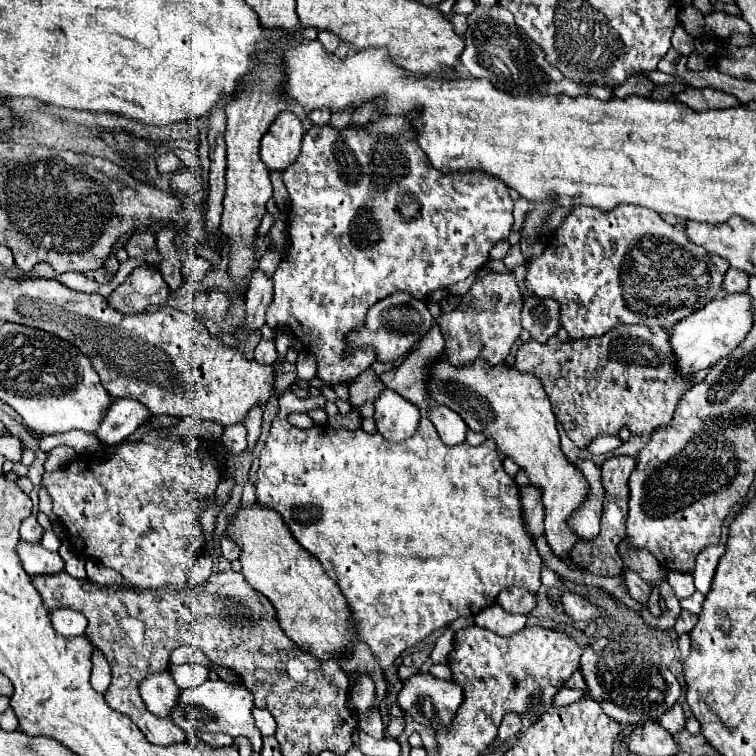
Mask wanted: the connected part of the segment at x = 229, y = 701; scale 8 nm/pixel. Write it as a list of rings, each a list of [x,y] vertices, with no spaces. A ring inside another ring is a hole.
[[[208,679],[198,687],[184,689],[180,701],[180,721],[186,733],[196,735],[202,731],[220,731],[230,737],[248,737],[254,751],[262,749],[262,733],[252,717],[254,695],[242,683],[228,683],[224,679]]]

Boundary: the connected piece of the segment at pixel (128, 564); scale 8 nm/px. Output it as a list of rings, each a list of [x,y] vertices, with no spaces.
[[[150,429],[140,441],[122,441],[114,447],[114,453],[106,459],[100,457],[76,457],[64,469],[44,473],[42,483],[52,497],[52,511],[68,529],[70,545],[76,553],[96,559],[102,565],[118,571],[130,587],[156,589],[174,587],[182,589],[194,565],[194,559],[206,551],[204,529],[200,523],[200,511],[194,507],[196,499],[212,499],[218,483],[222,481],[220,463],[210,453],[210,447],[200,445],[196,451],[190,447],[190,437],[166,437],[152,441],[152,435],[160,435]]]

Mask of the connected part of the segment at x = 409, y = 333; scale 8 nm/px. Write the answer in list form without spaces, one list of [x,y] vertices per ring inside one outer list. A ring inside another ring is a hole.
[[[396,293],[396,295],[390,295],[382,301],[378,301],[374,307],[370,307],[370,311],[366,315],[366,323],[348,333],[346,347],[350,351],[360,349],[360,347],[362,349],[372,347],[376,351],[376,361],[392,363],[392,361],[400,359],[414,343],[418,343],[422,339],[422,335],[432,329],[432,323],[434,323],[434,319],[428,313],[428,307],[424,301],[418,301],[418,299],[410,297],[408,293]]]

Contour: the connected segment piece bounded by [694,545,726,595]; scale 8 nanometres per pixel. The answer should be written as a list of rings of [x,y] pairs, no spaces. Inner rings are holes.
[[[712,545],[698,553],[696,569],[694,569],[694,585],[702,595],[706,595],[710,591],[710,583],[712,583],[716,565],[718,565],[720,557],[724,555],[724,551],[726,551],[724,545]]]

